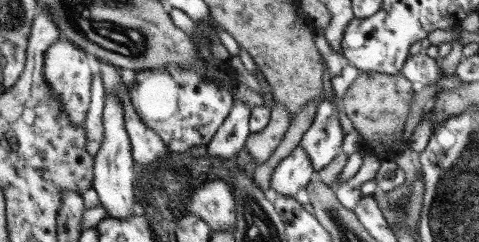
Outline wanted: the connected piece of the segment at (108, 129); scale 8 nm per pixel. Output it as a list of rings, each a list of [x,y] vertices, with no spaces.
[[[106,94],[104,99],[102,122],[104,138],[99,151],[94,155],[93,189],[99,197],[99,203],[107,209],[107,218],[121,221],[139,212],[134,189],[137,175],[134,172],[132,145],[124,122],[124,107],[113,94]]]

